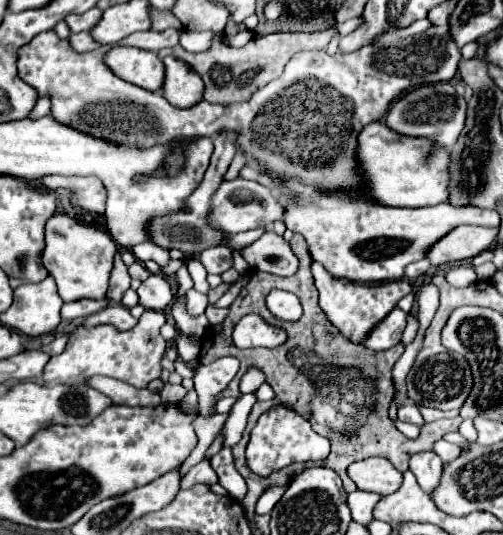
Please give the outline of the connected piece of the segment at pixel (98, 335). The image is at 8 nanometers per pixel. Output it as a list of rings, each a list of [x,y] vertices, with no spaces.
[[[145,310],[139,324],[131,330],[119,332],[115,326],[99,324],[93,328],[77,326],[69,336],[69,342],[63,354],[53,356],[45,370],[45,382],[61,382],[61,384],[87,384],[87,380],[95,374],[105,374],[109,378],[117,378],[135,388],[145,388],[151,380],[161,376],[161,358],[165,354],[165,340],[159,334],[159,328],[165,324],[165,314],[159,310]]]

